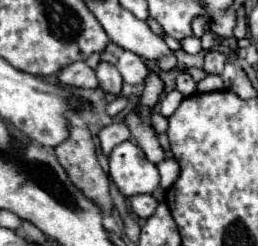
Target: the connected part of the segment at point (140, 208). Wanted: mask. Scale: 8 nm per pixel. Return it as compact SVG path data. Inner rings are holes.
M139 194L131 198L131 210L139 216L139 218L149 218L157 208L157 202L153 200L151 194Z

